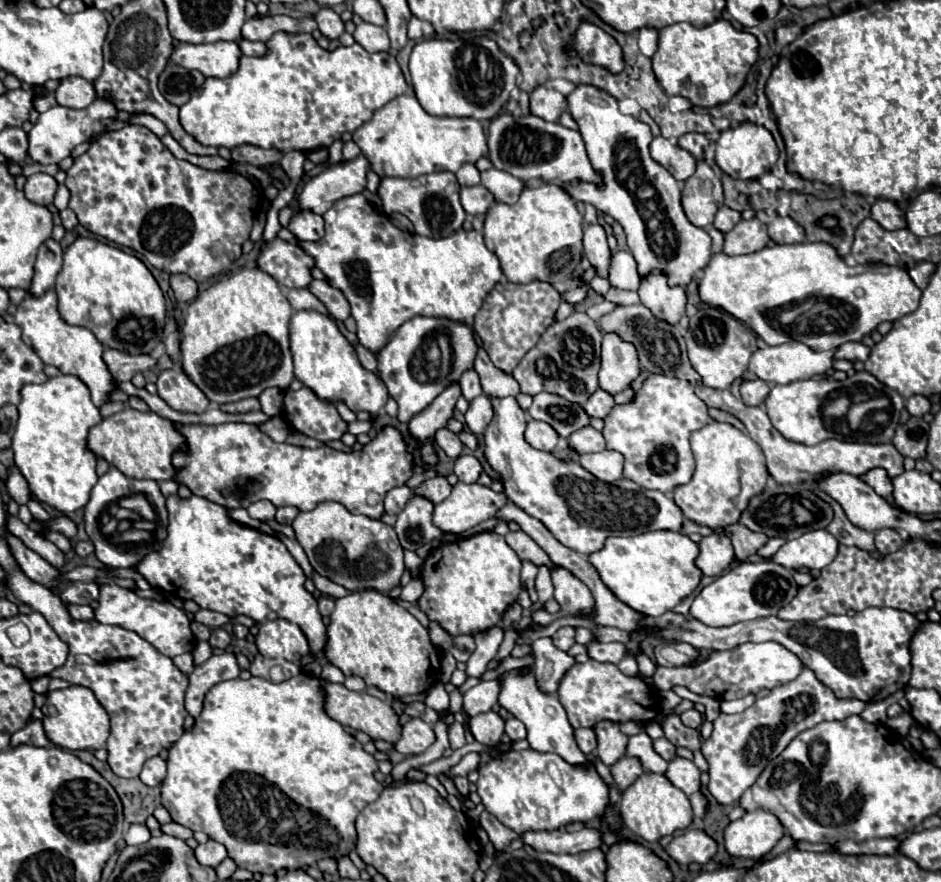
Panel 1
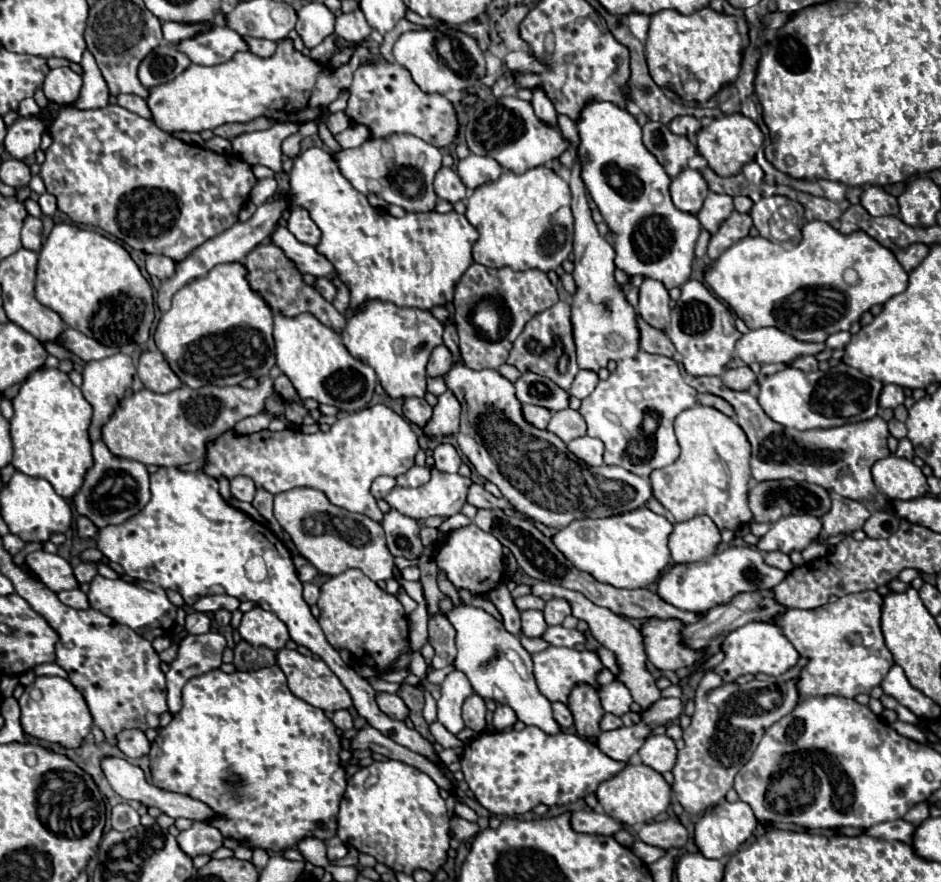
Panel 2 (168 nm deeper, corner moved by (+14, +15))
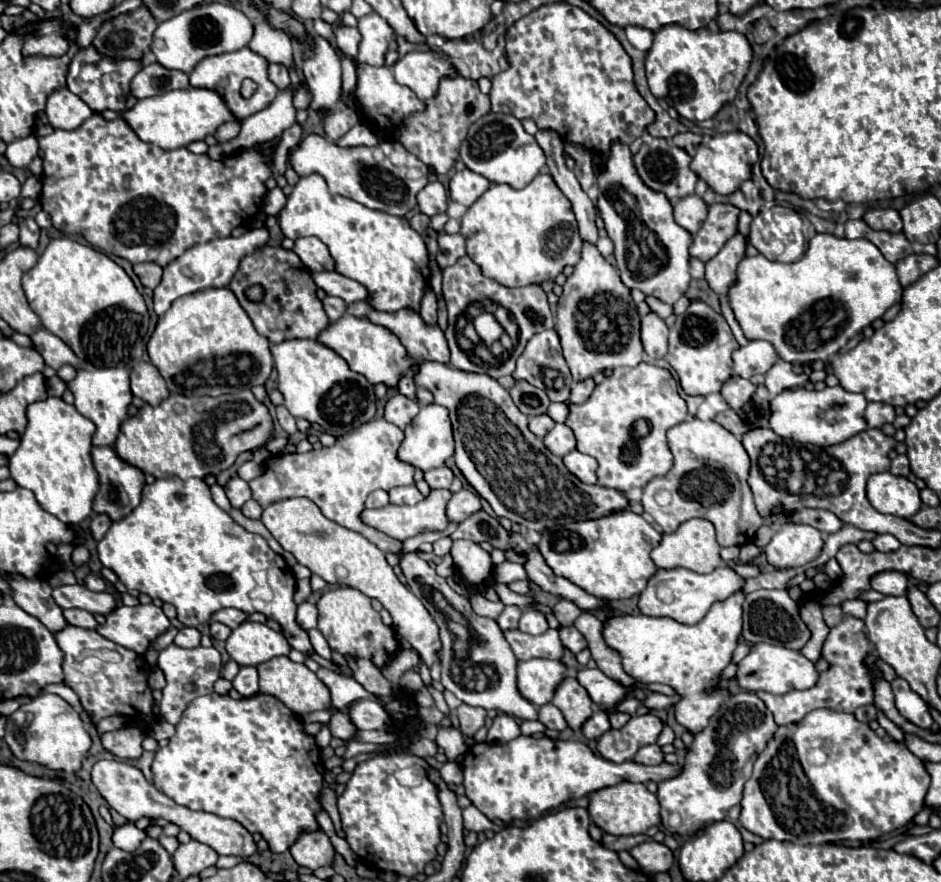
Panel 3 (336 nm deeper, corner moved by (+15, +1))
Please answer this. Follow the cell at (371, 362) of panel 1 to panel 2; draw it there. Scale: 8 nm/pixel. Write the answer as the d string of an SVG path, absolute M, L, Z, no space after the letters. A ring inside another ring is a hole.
M264 242L264 244L258 244L244 260L244 266L248 270L248 282L252 286L254 292L258 292L264 302L270 306L272 312L280 312L284 316L298 316L298 314L304 314L304 312L310 312L314 314L322 324L330 326L332 330L336 332L342 332L344 324L346 324L346 318L330 304L326 302L320 292L312 286L308 286L304 280L302 280L302 274L298 272L298 268L294 266L292 260L288 260L284 256L284 252L272 244L272 242Z

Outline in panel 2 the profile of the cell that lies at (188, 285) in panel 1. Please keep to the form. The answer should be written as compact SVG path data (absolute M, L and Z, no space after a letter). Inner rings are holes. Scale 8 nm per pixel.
M148 254L146 256L146 270L150 276L158 276L160 280L166 280L174 274L174 260L168 256L158 256L158 254Z

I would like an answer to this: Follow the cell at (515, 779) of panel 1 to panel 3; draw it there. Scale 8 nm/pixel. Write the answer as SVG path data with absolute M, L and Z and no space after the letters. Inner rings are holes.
M517 736L509 744L473 744L463 760L463 786L473 806L477 806L489 820L537 820L569 800L591 796L597 790L621 782L653 780L659 784L665 778L677 776L679 770L681 766L671 766L667 762L661 766L643 766L637 762L615 764L595 756L589 746L581 742Z

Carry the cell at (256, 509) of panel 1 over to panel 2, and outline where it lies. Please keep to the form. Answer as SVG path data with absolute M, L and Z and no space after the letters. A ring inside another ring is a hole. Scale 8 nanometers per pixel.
M234 476L234 480L230 480L230 492L242 502L250 502L254 498L256 486L248 476Z

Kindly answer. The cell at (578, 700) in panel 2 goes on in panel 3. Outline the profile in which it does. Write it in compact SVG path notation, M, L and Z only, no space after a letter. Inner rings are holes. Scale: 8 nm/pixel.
M565 678L561 682L561 686L557 686L553 704L563 712L565 720L573 732L581 732L583 724L595 712L593 700L589 698L587 690L575 678Z

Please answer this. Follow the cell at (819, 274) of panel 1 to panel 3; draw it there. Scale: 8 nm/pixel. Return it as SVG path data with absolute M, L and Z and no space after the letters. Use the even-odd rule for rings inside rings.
M817 234L809 240L807 252L799 262L781 264L763 254L745 256L737 266L737 278L727 298L747 340L759 338L771 342L777 354L787 362L813 362L837 354L855 334L881 318L887 308L901 302L901 292L903 288L895 274L895 266L883 258L875 244L865 238L847 240L835 238L833 234Z

